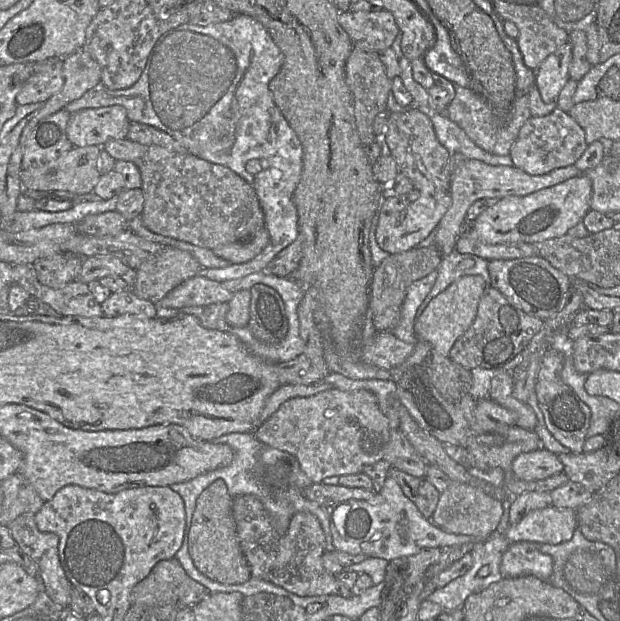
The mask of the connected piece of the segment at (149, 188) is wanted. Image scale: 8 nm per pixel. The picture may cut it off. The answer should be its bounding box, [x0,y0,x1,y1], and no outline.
[102,138,265,249]

